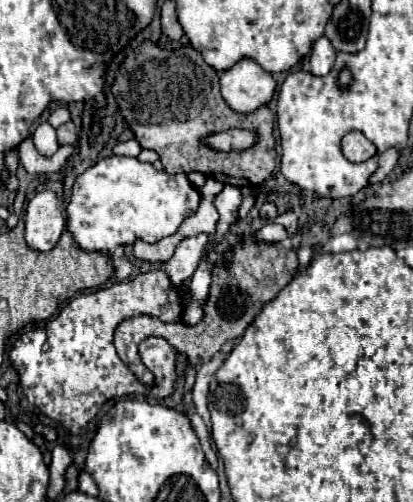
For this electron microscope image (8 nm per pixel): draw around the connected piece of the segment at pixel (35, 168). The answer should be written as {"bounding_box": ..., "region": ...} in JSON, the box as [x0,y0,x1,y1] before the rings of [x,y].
{"bounding_box":[19,138,74,174],"region":[[[27,138],[21,142],[19,146],[19,156],[21,156],[21,164],[25,166],[25,170],[29,174],[51,174],[57,172],[67,158],[73,154],[74,147],[71,145],[63,145],[51,158],[45,158],[37,152],[35,144],[31,138]]]}

